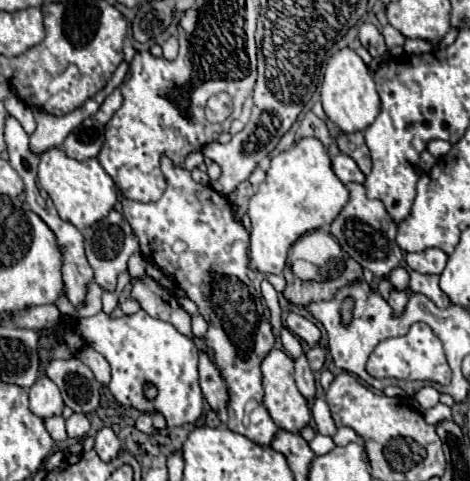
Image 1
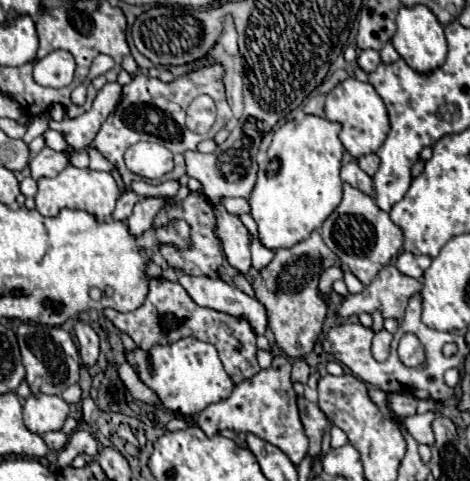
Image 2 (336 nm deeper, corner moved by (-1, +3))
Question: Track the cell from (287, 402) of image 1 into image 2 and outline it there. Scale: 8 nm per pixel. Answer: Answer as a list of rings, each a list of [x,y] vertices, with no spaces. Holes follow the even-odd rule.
[[[276,355],[268,369],[262,369],[256,377],[238,383],[232,395],[224,401],[208,405],[198,415],[198,427],[208,435],[216,435],[222,429],[254,433],[260,439],[280,447],[294,465],[298,465],[308,453],[308,437],[304,437],[304,425],[300,425],[300,415],[296,407],[296,393],[290,381],[292,361],[284,355]]]

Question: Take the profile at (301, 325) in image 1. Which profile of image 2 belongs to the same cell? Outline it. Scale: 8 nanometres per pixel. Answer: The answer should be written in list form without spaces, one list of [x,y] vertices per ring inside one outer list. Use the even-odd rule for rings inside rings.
[[[186,273],[178,275],[178,283],[188,291],[188,295],[200,307],[210,307],[210,309],[228,313],[232,317],[246,317],[258,335],[266,333],[268,315],[264,305],[260,305],[260,301],[256,301],[254,297],[248,297],[240,289],[230,287],[222,279],[214,281],[206,275],[192,277]]]

